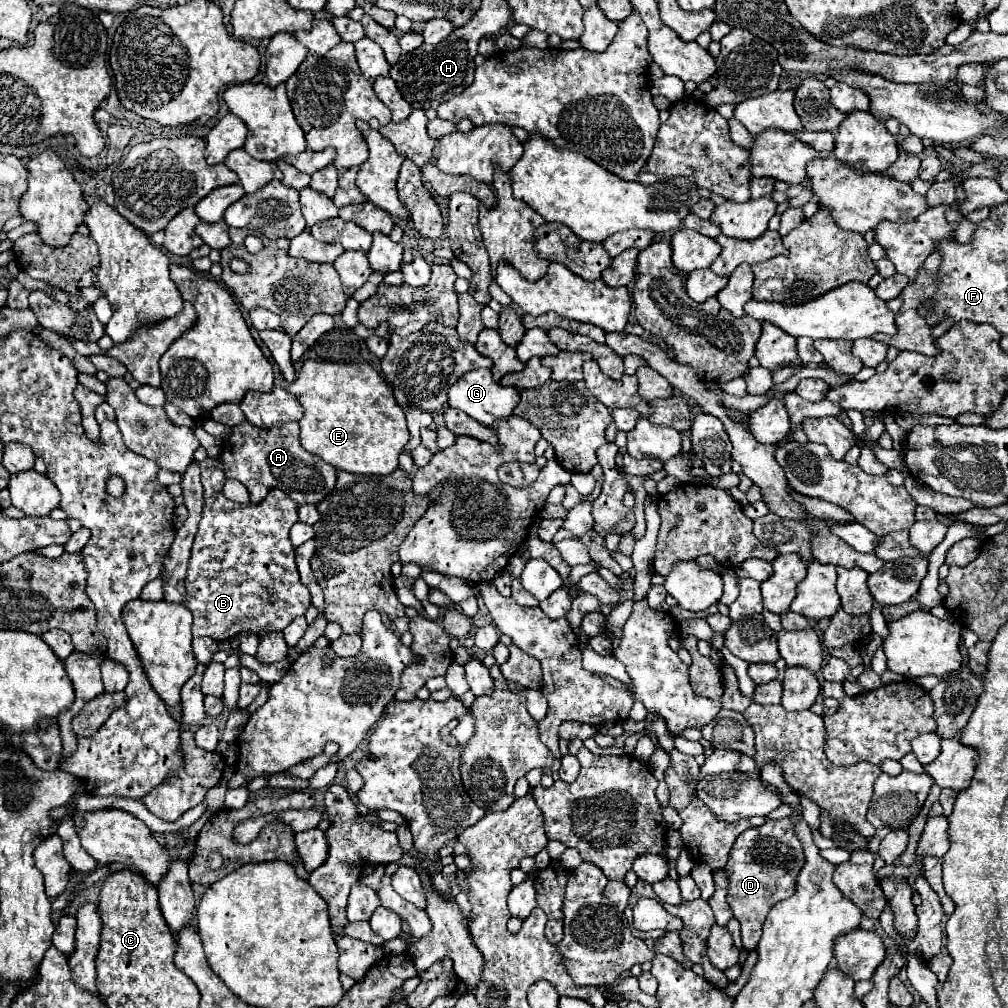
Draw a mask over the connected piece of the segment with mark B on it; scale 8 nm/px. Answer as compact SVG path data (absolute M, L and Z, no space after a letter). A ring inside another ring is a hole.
M202 471L204 485L204 513L198 533L192 545L192 557L188 563L188 575L184 579L186 595L184 607L190 609L194 623L194 637L212 637L214 641L230 641L232 637L250 631L266 635L270 631L282 631L294 619L306 613L310 607L310 591L300 583L294 563L294 547L288 531L298 521L298 505L282 491L272 491L260 505L242 505L228 501L220 491L220 471Z

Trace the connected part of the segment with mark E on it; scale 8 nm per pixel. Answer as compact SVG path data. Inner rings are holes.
M306 361L298 379L290 383L288 391L302 403L304 417L300 419L300 443L308 453L322 457L336 469L358 475L388 475L398 469L398 457L404 451L410 435L402 407L396 403L390 385L368 363L326 363Z

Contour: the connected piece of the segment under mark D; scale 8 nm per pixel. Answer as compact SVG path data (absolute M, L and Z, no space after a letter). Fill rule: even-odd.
M790 819L766 821L762 827L744 831L734 847L730 849L730 857L726 863L728 877L728 905L732 915L742 925L742 945L746 951L752 951L762 937L762 923L770 911L770 907L794 893L796 877L790 877L790 869L804 867L802 843L794 833L794 823Z

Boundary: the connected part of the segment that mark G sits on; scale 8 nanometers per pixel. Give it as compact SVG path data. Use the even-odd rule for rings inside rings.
M474 369L464 373L448 391L448 405L454 409L464 411L472 419L476 419L482 425L492 425L496 419L504 419L512 415L512 409L518 405L518 389L516 387L502 387L492 379L490 369Z

